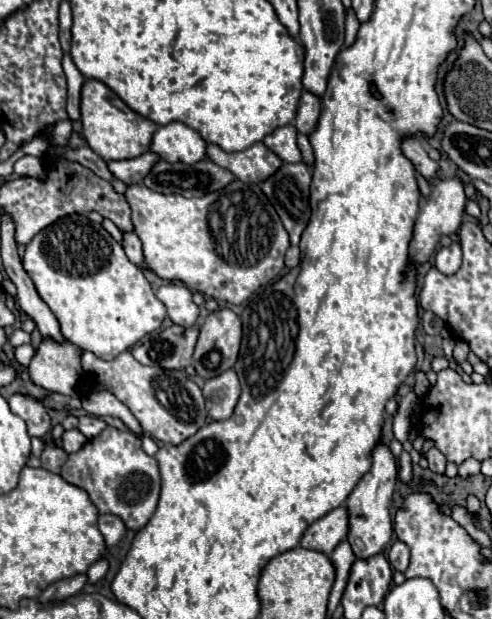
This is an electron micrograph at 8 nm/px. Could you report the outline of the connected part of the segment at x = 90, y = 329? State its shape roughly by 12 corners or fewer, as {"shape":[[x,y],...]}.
{"shape":[[71,214],[21,262],[65,340],[101,360],[167,316],[101,224]]}

